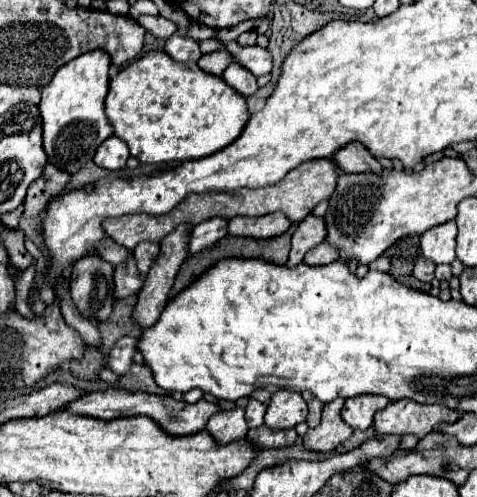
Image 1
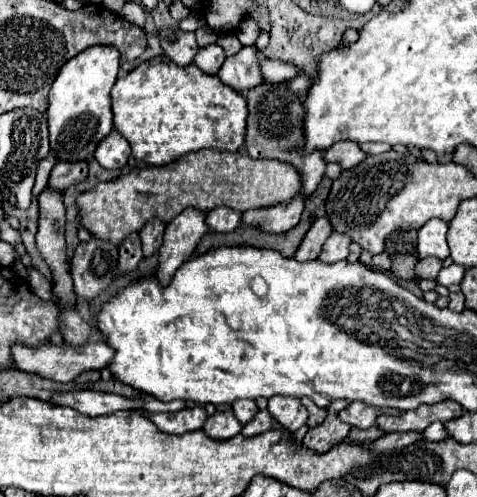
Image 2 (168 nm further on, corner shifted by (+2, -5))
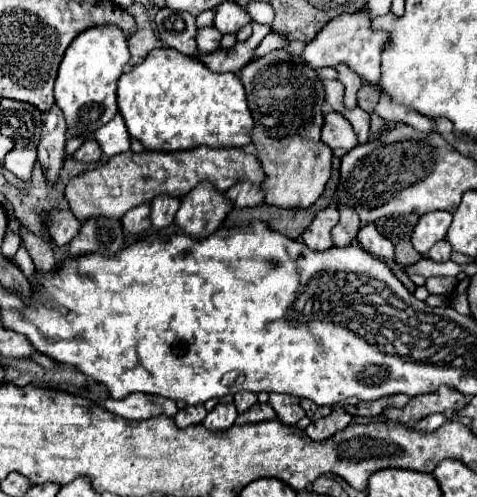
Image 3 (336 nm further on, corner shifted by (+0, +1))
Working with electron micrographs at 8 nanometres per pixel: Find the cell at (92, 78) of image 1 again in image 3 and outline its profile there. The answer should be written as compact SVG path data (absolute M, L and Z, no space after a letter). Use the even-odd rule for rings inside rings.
M92 26L74 38L62 58L54 86L56 104L64 110L68 122L68 136L94 136L94 130L114 118L118 112L116 84L128 60L128 38L118 26Z

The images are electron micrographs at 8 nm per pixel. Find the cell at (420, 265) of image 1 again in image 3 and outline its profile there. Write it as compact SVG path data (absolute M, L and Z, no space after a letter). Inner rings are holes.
M440 240L440 242L436 242L432 248L430 248L430 258L434 260L434 262L446 262L446 260L450 260L450 254L452 254L452 246L448 244L448 240Z

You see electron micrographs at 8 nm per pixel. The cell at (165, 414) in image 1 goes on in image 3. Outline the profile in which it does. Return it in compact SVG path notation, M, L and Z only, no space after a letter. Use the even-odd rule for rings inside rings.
M196 404L196 406L186 406L186 408L178 410L174 420L176 420L176 426L186 428L186 426L192 426L192 424L200 424L206 418L206 414L208 412L206 412L204 404Z

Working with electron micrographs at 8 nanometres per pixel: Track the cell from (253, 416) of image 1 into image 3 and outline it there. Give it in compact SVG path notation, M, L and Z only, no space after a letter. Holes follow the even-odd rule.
M238 392L238 394L234 396L234 404L236 404L238 412L242 414L242 412L246 412L250 406L256 404L256 394L252 394L252 392Z

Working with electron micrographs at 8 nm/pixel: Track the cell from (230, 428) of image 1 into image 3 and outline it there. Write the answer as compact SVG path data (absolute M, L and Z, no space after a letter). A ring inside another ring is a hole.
M218 404L212 412L208 412L208 416L204 418L204 426L212 432L220 432L220 430L228 430L238 418L238 410L234 404Z

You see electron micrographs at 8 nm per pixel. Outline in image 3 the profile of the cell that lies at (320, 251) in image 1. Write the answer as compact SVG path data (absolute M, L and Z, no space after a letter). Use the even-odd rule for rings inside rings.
M338 202L338 210L340 210L340 222L332 230L332 240L334 246L348 246L352 244L352 240L360 230L360 218L350 206L344 206L340 202Z

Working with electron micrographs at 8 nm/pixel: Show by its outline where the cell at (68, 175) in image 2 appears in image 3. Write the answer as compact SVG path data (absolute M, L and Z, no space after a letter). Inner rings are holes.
M86 140L86 142L74 152L74 158L80 160L80 162L86 162L86 164L98 162L98 160L102 158L102 148L98 146L96 140Z

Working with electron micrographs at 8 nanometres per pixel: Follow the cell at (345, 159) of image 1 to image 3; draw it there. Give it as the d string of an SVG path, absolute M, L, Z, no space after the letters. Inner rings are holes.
M330 110L324 116L324 126L322 126L322 142L326 146L330 146L332 150L336 148L344 148L344 150L352 150L358 140L356 134L352 130L352 124L344 118L342 112L334 112Z

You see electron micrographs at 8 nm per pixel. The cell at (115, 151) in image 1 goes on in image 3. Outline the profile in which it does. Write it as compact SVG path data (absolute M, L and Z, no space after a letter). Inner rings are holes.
M120 112L108 124L104 124L96 130L96 140L98 140L104 156L108 156L108 158L130 150L130 134L126 130L124 118Z

